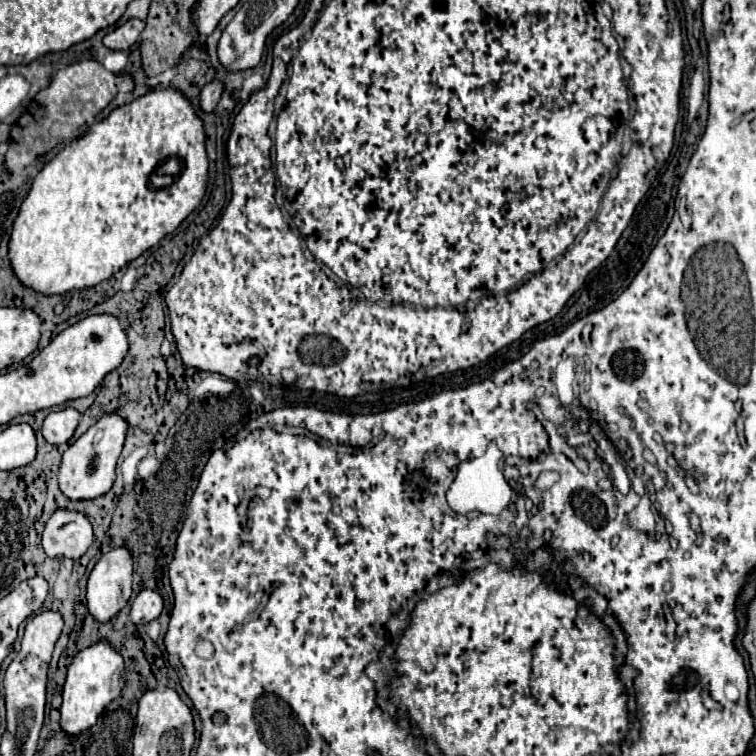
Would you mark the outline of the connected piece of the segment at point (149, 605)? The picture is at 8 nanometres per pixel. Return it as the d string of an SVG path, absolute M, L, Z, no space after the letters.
M143 589L137 593L137 597L131 603L131 619L135 625L145 625L159 617L163 609L163 599L157 591Z

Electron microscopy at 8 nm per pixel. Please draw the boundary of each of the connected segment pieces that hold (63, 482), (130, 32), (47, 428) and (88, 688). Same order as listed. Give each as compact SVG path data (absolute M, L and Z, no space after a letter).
M117 413L103 415L65 453L59 469L59 487L69 499L95 499L107 493L115 481L115 465L121 455L129 423Z
M129 19L127 23L123 23L121 27L113 29L111 33L107 33L103 37L103 45L111 51L129 51L133 47L133 43L139 39L141 31L143 31L145 23L139 19Z
M73 407L61 409L61 411L51 411L45 421L43 421L43 437L49 443L67 443L79 423L79 411Z
M101 639L87 649L81 649L67 671L67 681L63 687L63 705L61 705L61 729L69 735L79 735L95 725L101 711L121 693L123 689L123 657L109 645L109 641Z

